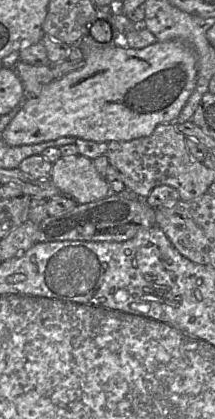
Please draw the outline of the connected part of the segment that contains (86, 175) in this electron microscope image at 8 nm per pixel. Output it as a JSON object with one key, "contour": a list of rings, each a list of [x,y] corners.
{"contour":[[[80,154],[58,159],[52,166],[50,180],[77,204],[94,202],[110,194],[107,180],[98,173],[93,161]]]}

